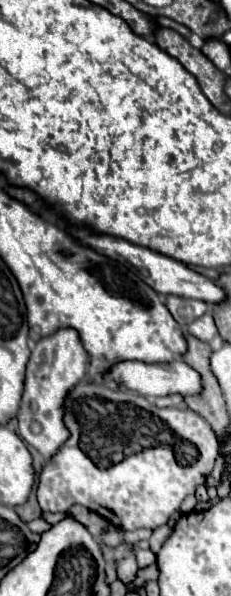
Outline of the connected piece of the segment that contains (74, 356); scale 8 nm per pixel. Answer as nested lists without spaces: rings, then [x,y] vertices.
[[[60,327],[56,333],[36,341],[36,347],[26,367],[26,381],[24,381],[22,403],[18,409],[18,423],[20,423],[20,437],[26,443],[34,445],[44,455],[44,459],[50,459],[68,437],[66,427],[62,425],[62,401],[76,383],[84,381],[88,359],[90,357],[80,341],[80,335],[72,327]]]

